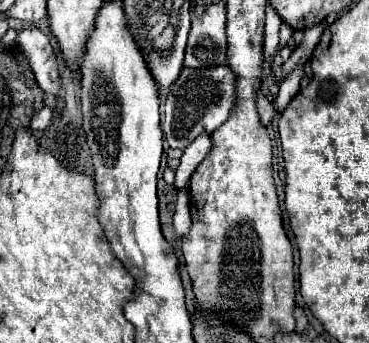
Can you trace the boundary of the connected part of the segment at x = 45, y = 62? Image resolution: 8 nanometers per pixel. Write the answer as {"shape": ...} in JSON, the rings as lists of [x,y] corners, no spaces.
{"shape":[[[24,27],[16,37],[16,45],[22,49],[24,57],[28,59],[42,91],[58,95],[60,93],[58,59],[50,39],[36,27]]]}

